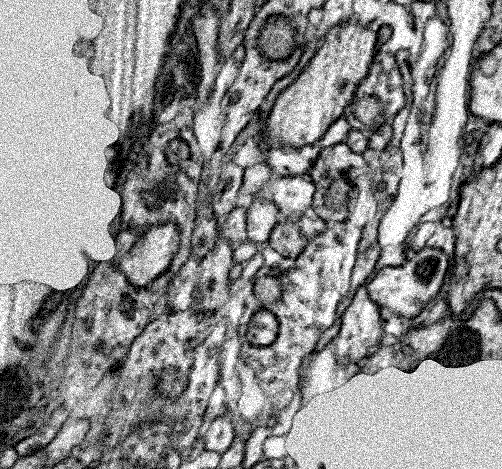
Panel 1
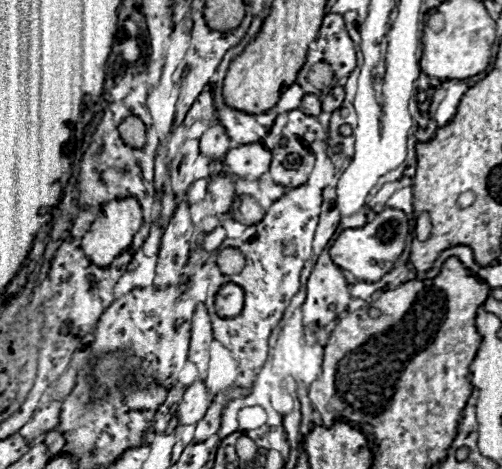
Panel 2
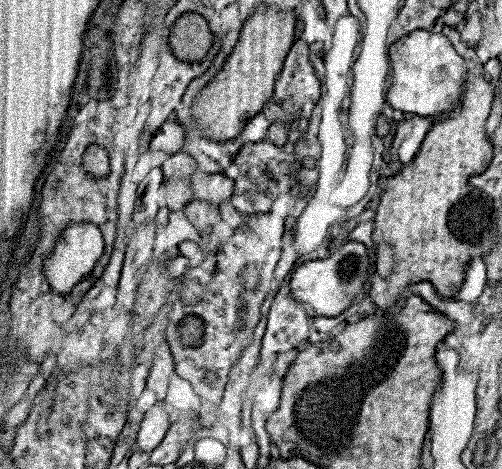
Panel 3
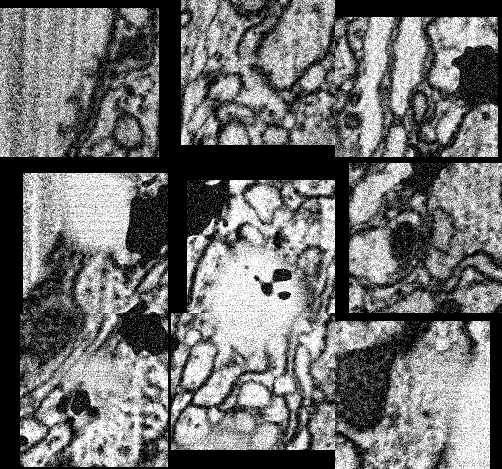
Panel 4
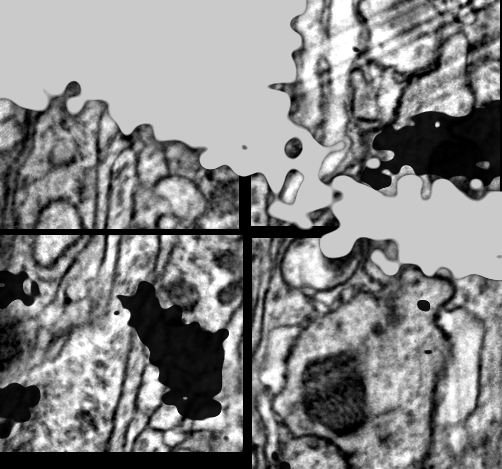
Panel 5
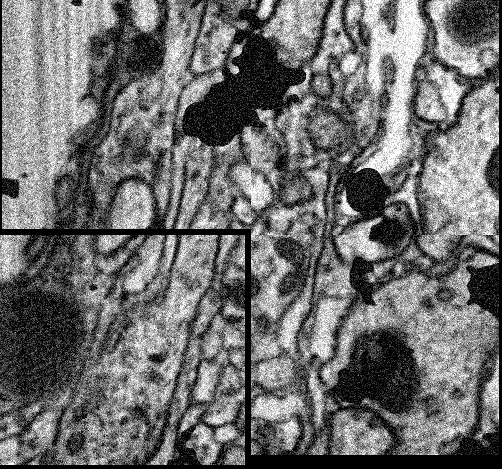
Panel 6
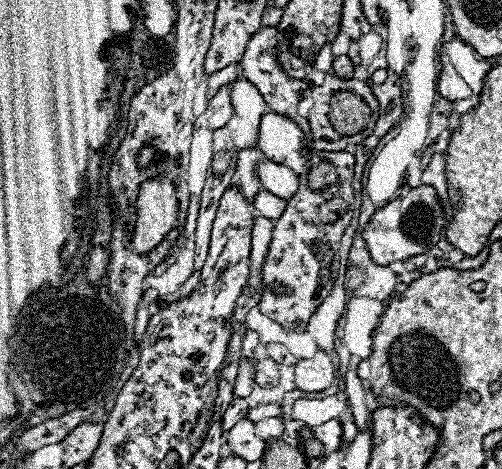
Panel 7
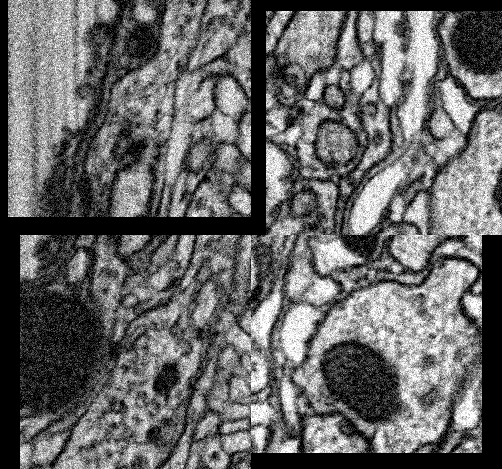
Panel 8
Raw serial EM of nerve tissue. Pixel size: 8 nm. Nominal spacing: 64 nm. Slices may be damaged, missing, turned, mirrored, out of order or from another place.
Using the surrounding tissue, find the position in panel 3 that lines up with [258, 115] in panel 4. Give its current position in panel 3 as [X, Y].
[202, 165]

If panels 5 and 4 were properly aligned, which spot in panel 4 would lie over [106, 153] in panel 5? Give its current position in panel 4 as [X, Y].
[190, 120]

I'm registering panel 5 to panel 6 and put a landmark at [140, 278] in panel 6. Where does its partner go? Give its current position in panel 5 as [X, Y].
[82, 285]

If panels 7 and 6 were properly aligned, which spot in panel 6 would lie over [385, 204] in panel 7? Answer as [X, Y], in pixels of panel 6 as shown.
[356, 221]

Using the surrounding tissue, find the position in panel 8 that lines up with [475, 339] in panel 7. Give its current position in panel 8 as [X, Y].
[410, 353]

